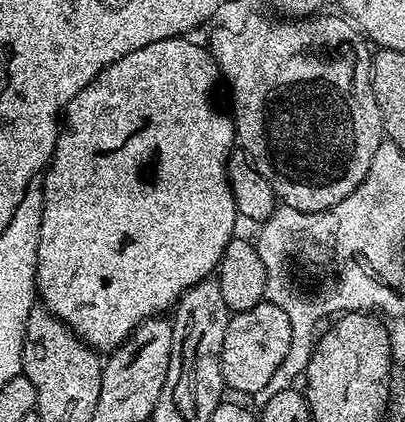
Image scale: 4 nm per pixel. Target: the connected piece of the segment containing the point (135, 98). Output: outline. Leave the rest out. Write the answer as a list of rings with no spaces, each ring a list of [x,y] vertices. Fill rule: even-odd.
[[[158,42],[158,46],[150,46],[150,50],[139,50],[138,54],[130,54],[126,62],[118,62],[118,66],[108,64],[99,72],[87,86],[68,103],[64,111],[64,125],[61,127],[58,135],[58,143],[54,146],[54,154],[50,158],[50,164],[44,171],[44,177],[41,179],[42,184],[42,223],[40,224],[40,244],[38,245],[38,267],[36,268],[36,294],[40,299],[41,305],[51,310],[61,322],[70,329],[73,334],[81,338],[86,345],[99,352],[109,352],[116,349],[123,340],[134,331],[145,318],[153,318],[169,311],[177,303],[188,287],[195,286],[198,282],[205,282],[218,269],[218,262],[222,258],[224,248],[230,239],[235,237],[236,230],[234,225],[240,222],[238,209],[232,196],[230,182],[226,178],[226,163],[236,146],[236,135],[234,132],[234,123],[229,117],[226,118],[220,111],[214,107],[214,81],[220,78],[220,70],[217,70],[216,58],[206,58],[202,50],[194,50],[194,46],[186,46],[186,42]]]

